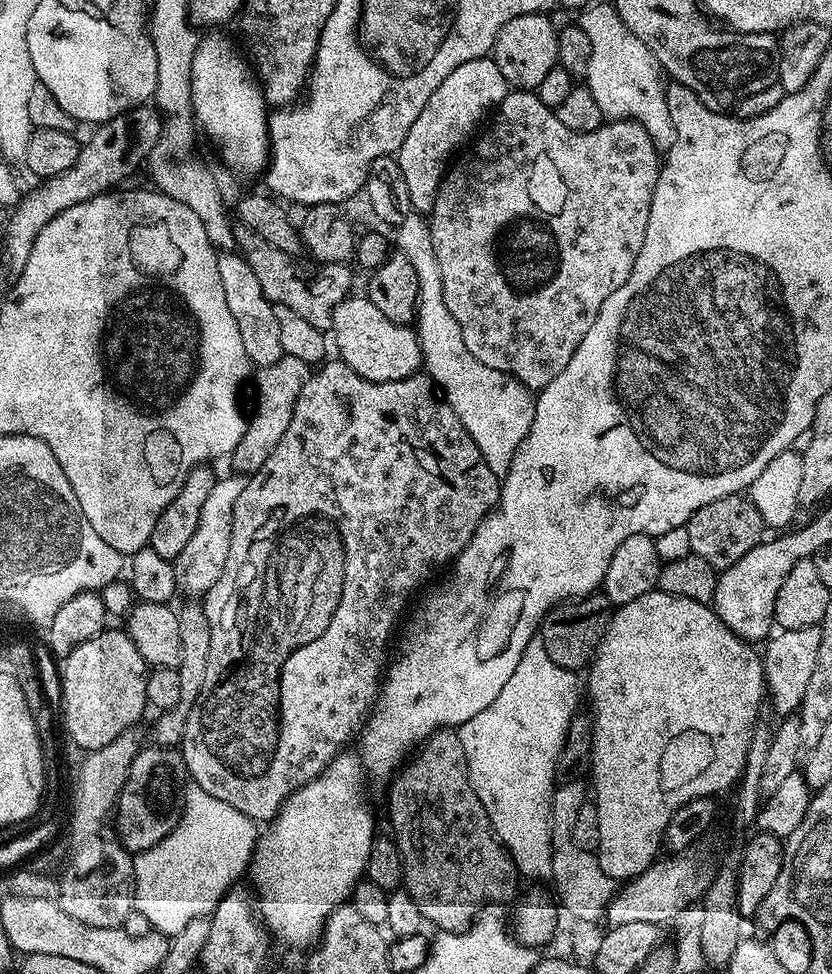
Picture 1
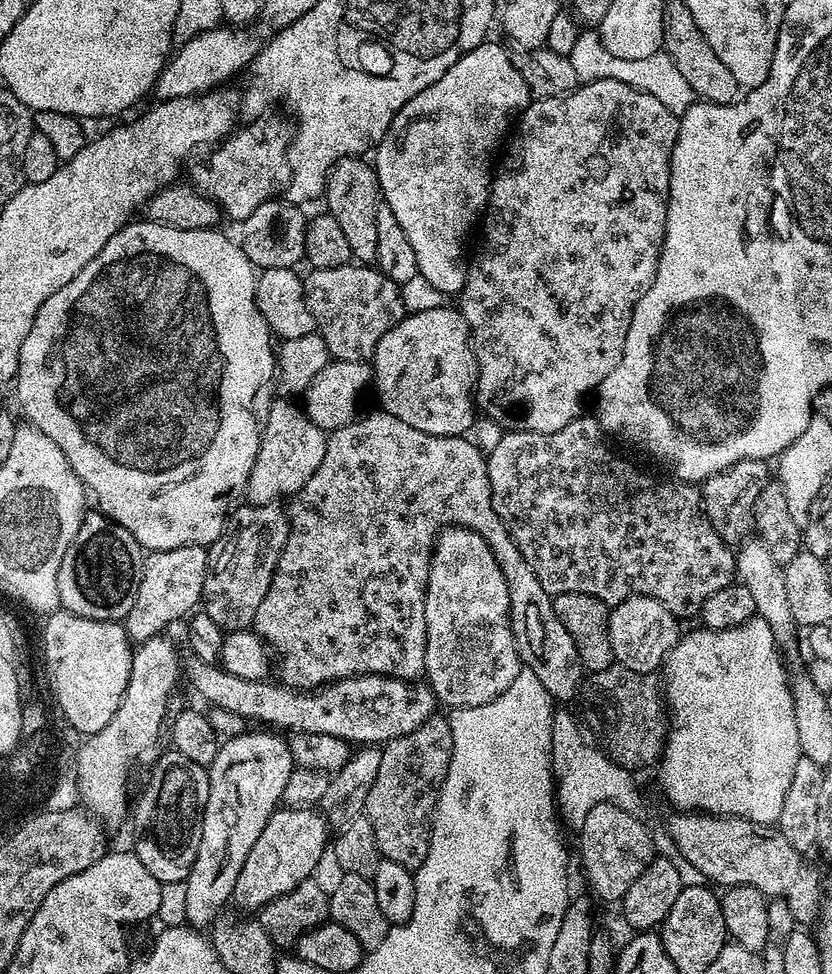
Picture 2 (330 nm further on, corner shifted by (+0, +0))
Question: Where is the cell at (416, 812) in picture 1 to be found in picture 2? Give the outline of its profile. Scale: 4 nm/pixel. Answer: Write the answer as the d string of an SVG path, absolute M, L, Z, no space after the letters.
M440 714L422 722L418 730L402 734L383 745L377 777L370 786L362 811L370 826L374 826L374 838L378 838L378 850L383 859L398 862L409 870L422 866L428 853L434 794L444 785L451 757L450 726Z

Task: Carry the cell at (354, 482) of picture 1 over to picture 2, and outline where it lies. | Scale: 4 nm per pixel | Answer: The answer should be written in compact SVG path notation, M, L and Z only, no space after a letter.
M375 410L369 416L361 415L359 418L351 420L346 426L335 428L333 432L327 433L326 436L326 454L322 454L322 462L318 465L318 470L314 470L314 474L310 474L310 482L306 482L306 486L302 486L296 491L296 495L291 497L290 503L287 505L286 511L288 514L288 537L286 538L286 546L282 550L282 554L278 558L278 566L272 571L272 585L270 590L266 590L266 598L262 598L262 606L258 606L258 614L256 615L256 623L254 631L265 645L274 653L275 656L275 671L280 671L278 676L279 683L301 690L311 690L326 684L332 684L335 680L344 680L347 676L392 676L396 680L415 681L417 678L424 676L424 659L426 658L426 614L424 613L424 591L426 590L426 582L428 581L428 562L432 555L432 545L436 542L436 534L445 526L455 526L458 528L469 528L479 534L485 542L490 546L490 550L494 554L494 558L498 562L498 566L502 570L502 574L508 583L508 593L510 594L510 610L512 616L512 633L516 639L516 649L520 655L520 663L527 671L534 674L534 678L538 678L538 682L542 682L542 686L546 686L546 690L551 694L553 701L568 700L577 695L580 691L582 683L582 669L580 659L578 658L578 650L574 650L574 642L570 639L570 634L566 634L566 626L562 626L562 622L558 622L558 614L554 614L554 606L552 605L552 597L542 586L542 582L538 582L538 578L534 574L534 570L526 562L526 558L522 558L522 554L518 550L518 546L514 542L514 538L508 533L508 527L504 525L504 519L501 518L494 510L492 505L492 495L490 494L490 482L488 481L488 462L485 453L481 452L476 447L475 443L467 435L462 436L435 436L434 434L426 434L422 430L414 430L414 426L406 426L406 422L402 422L402 418L394 418L394 414L383 410Z

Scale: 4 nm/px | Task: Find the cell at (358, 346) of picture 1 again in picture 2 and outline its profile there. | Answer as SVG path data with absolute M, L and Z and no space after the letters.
M455 307L422 308L405 315L382 334L370 367L376 396L380 399L379 407L394 414L394 418L402 418L406 426L414 426L414 430L435 436L462 436L476 423L476 353L472 350L468 323Z

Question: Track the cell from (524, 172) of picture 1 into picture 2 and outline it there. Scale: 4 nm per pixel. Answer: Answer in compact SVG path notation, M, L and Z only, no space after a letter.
M602 78L601 80L590 80L581 83L570 94L559 96L558 98L546 98L545 100L533 99L528 107L519 113L518 123L511 133L511 136L513 135L512 141L510 141L511 136L507 141L507 144L509 143L508 153L505 154L504 161L501 164L499 161L498 167L495 169L492 177L492 190L488 194L488 207L482 216L484 233L480 236L480 249L477 250L476 257L473 260L471 257L467 261L466 271L464 273L464 285L458 294L458 300L460 300L460 304L458 303L458 311L464 315L464 320L468 323L472 350L476 353L476 391L474 393L474 400L478 405L479 411L487 419L493 420L495 424L500 425L501 428L518 432L541 432L542 434L551 434L554 430L562 430L562 426L566 426L571 420L577 420L585 411L584 395L588 391L589 395L593 390L599 388L600 384L606 378L606 374L610 374L610 370L614 370L614 366L618 366L618 362L622 358L622 350L626 346L626 334L630 330L632 311L636 303L642 298L642 294L646 294L650 282L654 282L654 274L658 266L658 258L660 257L660 248L664 244L666 214L668 213L668 187L670 186L670 161L672 151L676 145L676 139L678 138L679 129L680 121L677 113L666 110L666 106L662 106L662 102L658 102L658 98L650 98L650 94L646 94L634 86L626 86L626 82L618 82L614 78Z

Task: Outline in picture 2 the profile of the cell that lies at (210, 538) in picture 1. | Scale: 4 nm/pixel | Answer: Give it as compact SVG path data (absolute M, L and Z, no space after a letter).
M277 398L271 407L270 422L262 427L260 433L260 445L258 454L254 458L254 466L250 470L250 478L246 489L246 500L250 504L274 504L291 498L296 495L296 491L306 482L310 482L310 474L318 470L318 465L322 462L322 454L326 454L326 433L314 422L308 419L303 407L299 403L288 398Z

